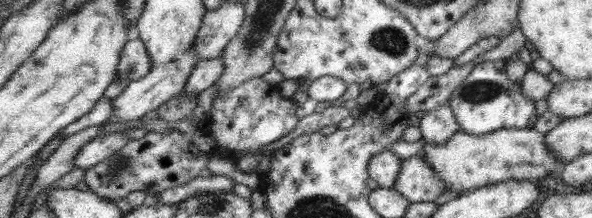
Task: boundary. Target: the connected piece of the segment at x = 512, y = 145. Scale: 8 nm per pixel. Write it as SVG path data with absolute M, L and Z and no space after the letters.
M501 129L493 134L486 135L468 135L464 132L456 132L446 143L441 146L430 145L426 143L423 151L419 153L423 156L431 168L435 170L435 174L445 182L445 189L457 191L457 195L461 195L469 190L481 187L484 185L505 182L507 180L527 180L535 182L546 175L549 175L553 169L563 166L565 163L561 162L544 141L544 134L537 133L534 129Z

